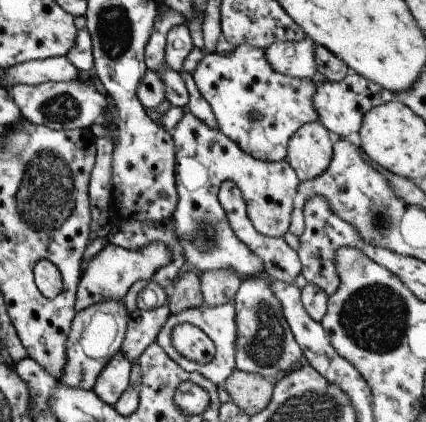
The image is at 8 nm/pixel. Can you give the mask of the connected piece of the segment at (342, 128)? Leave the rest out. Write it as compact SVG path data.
M354 71L339 82L326 81L317 85L313 97L314 107L319 115L319 121L328 129L334 138L356 139L363 126L363 117L373 108L395 100L393 93Z

